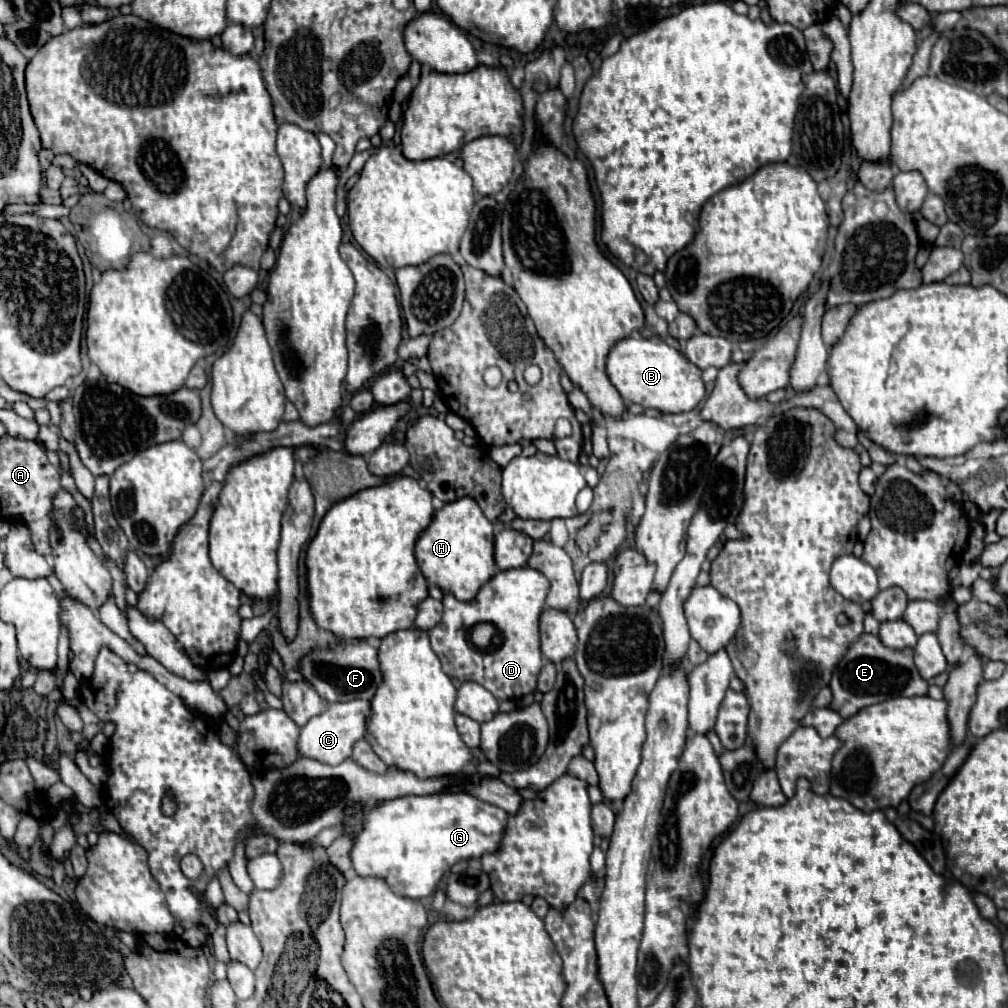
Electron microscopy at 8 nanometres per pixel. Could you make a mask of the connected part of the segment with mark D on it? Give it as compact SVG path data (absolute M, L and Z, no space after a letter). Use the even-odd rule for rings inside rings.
M525 565L493 575L479 589L473 601L459 601L451 593L445 593L443 619L429 631L431 647L441 659L443 671L459 681L481 683L499 701L519 699L533 693L537 687L539 669L543 667L543 655L539 651L539 615L545 607L547 589L549 581L545 579L545 575ZM477 623L493 623L501 631L503 641L495 649L495 653L483 653L475 647L471 651L471 647L467 645L465 635Z

